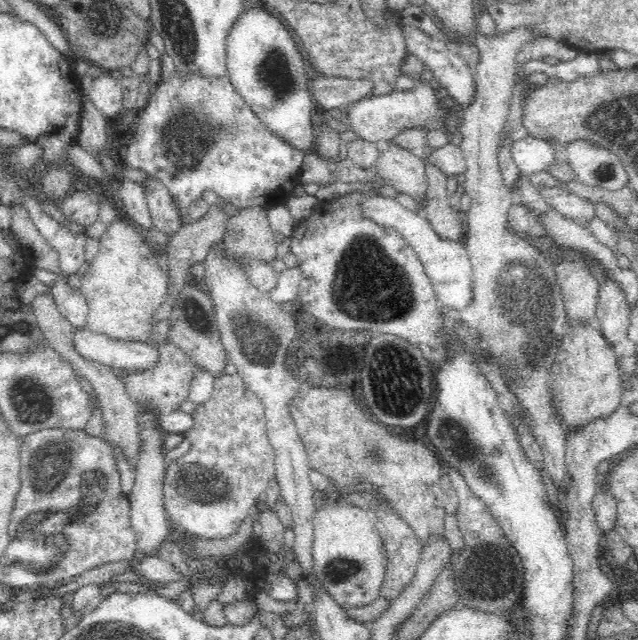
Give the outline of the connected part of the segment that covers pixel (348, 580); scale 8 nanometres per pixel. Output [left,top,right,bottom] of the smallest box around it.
[313,497,386,608]

